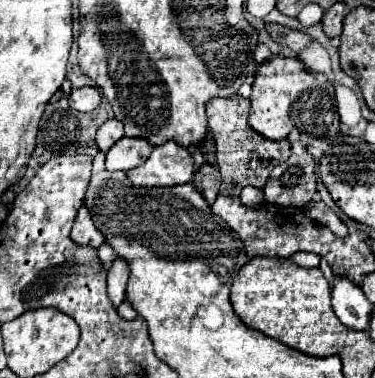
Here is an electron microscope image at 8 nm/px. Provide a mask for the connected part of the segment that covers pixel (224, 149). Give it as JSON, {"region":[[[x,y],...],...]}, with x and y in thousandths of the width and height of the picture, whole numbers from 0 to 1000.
{"region":[[[651,257],[565,262],[549,278],[555,331],[576,368],[576,421],[581,421],[581,447],[592,463],[592,489],[587,489],[592,516],[635,521],[656,489],[699,500],[709,474],[720,468],[720,452],[741,431],[752,431],[773,415],[773,373],[763,373],[763,368],[720,373],[720,368],[688,357],[661,331],[661,294],[667,294],[667,267]]]}

